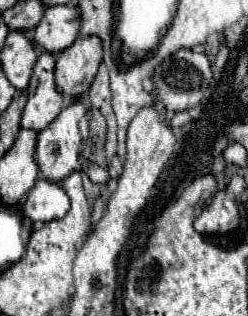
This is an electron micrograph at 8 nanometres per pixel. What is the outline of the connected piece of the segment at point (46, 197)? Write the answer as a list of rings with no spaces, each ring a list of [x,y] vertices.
[[[38,178],[34,188],[28,192],[22,212],[32,222],[48,222],[66,216],[68,208],[70,208],[70,198],[62,190],[62,184]]]

